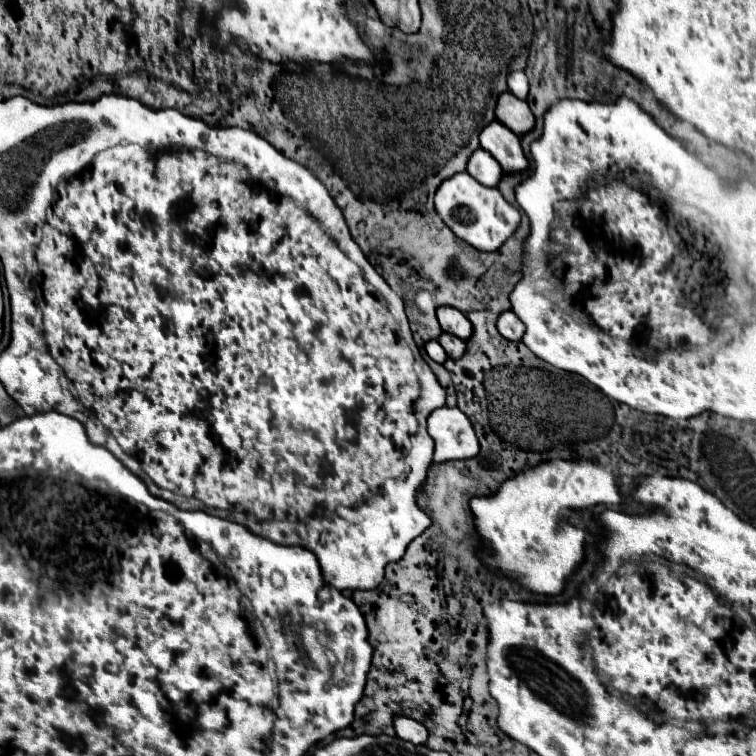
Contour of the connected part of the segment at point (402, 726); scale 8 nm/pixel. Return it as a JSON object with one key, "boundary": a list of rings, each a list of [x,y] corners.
{"boundary":[[[404,716],[394,718],[394,728],[396,728],[398,738],[408,740],[412,744],[426,744],[428,740],[428,730],[412,718],[404,718]]]}

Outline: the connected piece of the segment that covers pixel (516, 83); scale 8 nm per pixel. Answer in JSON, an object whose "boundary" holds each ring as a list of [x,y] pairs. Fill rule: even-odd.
{"boundary":[[[512,70],[512,72],[508,74],[508,90],[510,90],[514,96],[526,100],[526,96],[528,96],[528,78],[526,78],[526,74]]]}

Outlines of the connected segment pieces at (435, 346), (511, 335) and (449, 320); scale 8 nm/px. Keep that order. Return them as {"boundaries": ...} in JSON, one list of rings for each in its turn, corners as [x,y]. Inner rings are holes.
{"boundaries":[[[[430,340],[430,342],[426,342],[424,350],[426,350],[426,354],[428,354],[434,362],[438,362],[438,364],[442,364],[442,362],[448,358],[446,352],[444,352],[444,348],[438,344],[438,340]]],[[[502,312],[500,314],[500,318],[498,318],[498,322],[496,322],[496,328],[498,328],[498,332],[506,338],[506,340],[512,340],[512,342],[518,342],[520,338],[522,338],[522,334],[524,334],[524,324],[516,318],[516,314],[514,312]]],[[[444,306],[444,308],[438,308],[436,314],[438,314],[438,322],[440,322],[442,332],[454,334],[454,336],[458,336],[460,340],[468,340],[468,338],[470,338],[470,334],[472,334],[472,324],[468,322],[468,318],[466,318],[462,312],[458,312],[456,308]]]]}

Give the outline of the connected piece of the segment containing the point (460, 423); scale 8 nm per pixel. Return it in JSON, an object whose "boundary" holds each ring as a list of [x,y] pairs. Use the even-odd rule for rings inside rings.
{"boundary":[[[458,408],[434,410],[428,416],[428,434],[436,442],[434,462],[474,458],[480,450],[470,420]]]}

